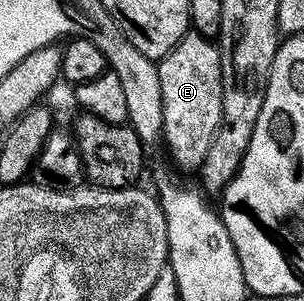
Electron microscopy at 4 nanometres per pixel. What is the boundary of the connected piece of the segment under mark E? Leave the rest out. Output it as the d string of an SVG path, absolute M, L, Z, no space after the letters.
M200 33L185 34L165 58L159 59L158 76L162 80L163 145L168 145L168 154L181 171L199 171L222 116L219 45Z

